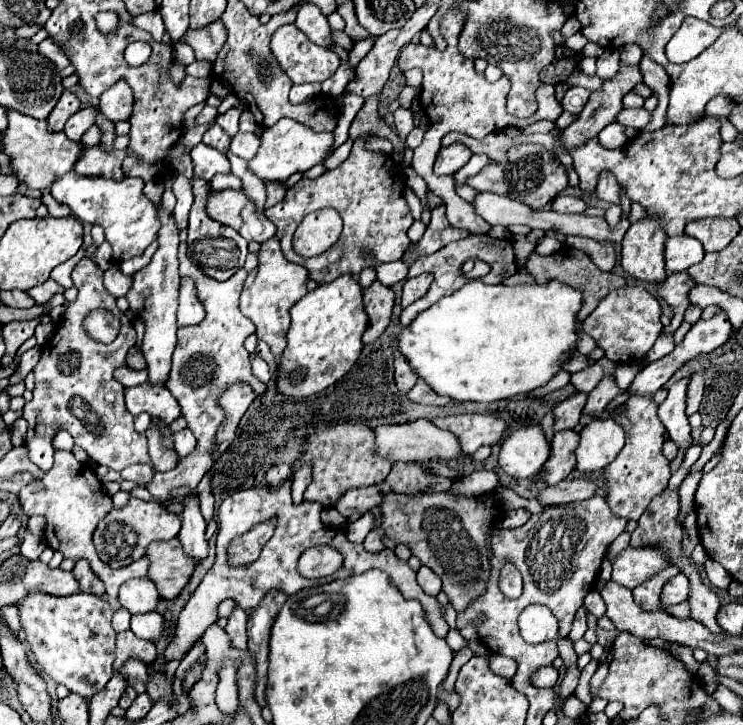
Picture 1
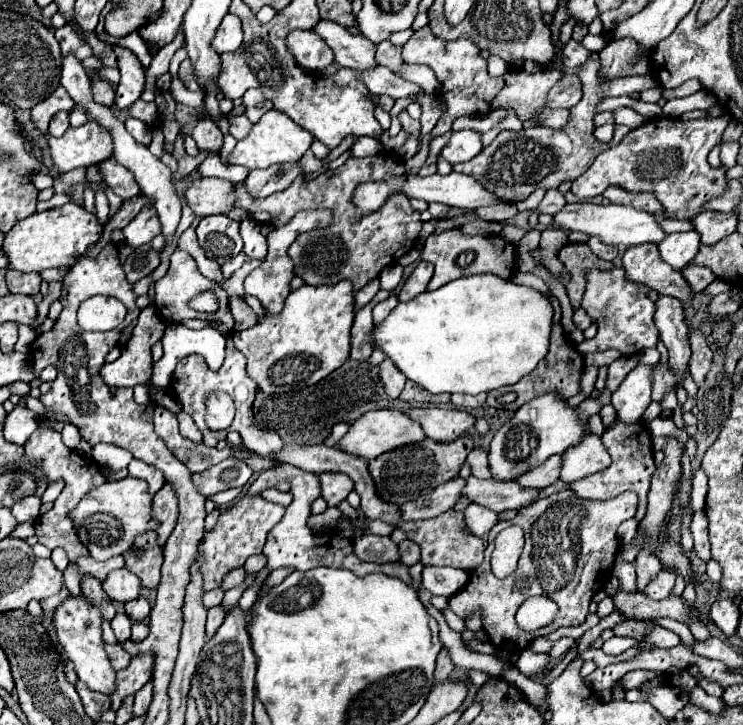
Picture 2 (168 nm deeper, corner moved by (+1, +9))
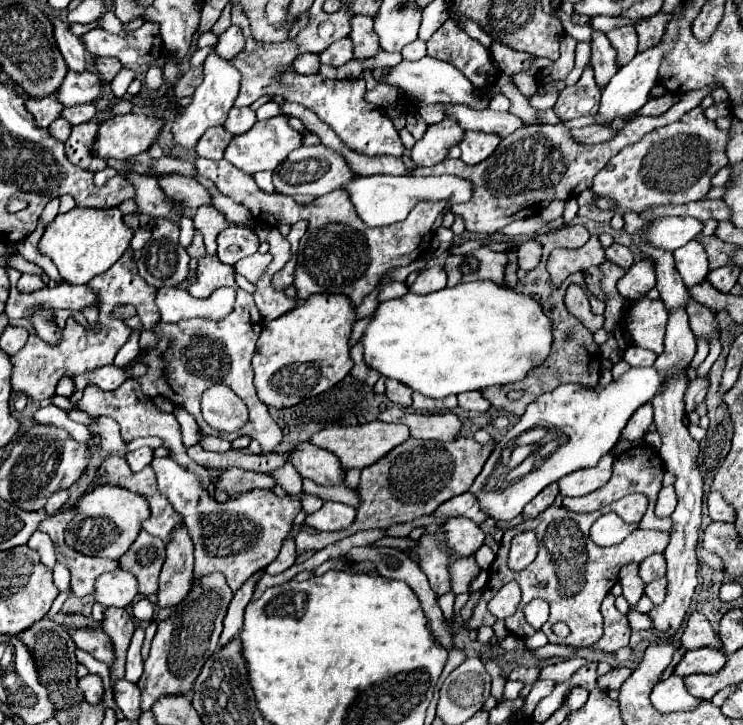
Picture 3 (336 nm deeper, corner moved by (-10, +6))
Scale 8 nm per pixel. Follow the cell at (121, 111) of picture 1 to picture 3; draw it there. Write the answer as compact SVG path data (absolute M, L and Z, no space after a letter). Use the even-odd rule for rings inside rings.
M67 71L63 83L59 85L57 99L65 107L79 105L79 103L91 103L103 97L103 81L97 73L91 71Z

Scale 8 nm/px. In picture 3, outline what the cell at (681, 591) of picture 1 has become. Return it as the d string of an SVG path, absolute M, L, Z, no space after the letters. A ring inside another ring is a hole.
M663 577L663 579L655 579L655 581L651 581L651 583L645 585L645 595L647 595L655 605L659 605L659 603L663 603L663 599L665 599L665 589L667 589L667 579L665 579L665 577Z

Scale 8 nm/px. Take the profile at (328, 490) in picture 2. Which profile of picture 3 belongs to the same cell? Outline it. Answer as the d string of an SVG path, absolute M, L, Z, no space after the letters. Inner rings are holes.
M299 443L287 453L289 463L305 479L313 479L319 485L341 485L345 471L339 465L339 459L329 451L323 451L311 443Z

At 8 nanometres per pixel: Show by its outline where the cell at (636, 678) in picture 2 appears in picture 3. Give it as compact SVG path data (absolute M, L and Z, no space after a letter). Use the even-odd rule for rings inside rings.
M695 649L687 651L685 657L679 661L675 667L675 673L685 677L691 673L717 673L723 669L727 661L727 655L723 651L713 651L713 649Z

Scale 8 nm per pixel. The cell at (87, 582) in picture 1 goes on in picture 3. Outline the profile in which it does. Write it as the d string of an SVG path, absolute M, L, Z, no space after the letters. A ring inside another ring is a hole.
M109 607L105 609L105 619L101 623L101 629L109 635L115 647L115 667L111 667L111 683L115 683L115 679L121 679L125 675L125 653L131 643L135 627L125 609Z

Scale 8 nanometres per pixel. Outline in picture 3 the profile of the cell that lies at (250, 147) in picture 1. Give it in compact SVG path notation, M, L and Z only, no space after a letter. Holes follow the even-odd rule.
M233 107L225 119L225 129L231 133L231 135L241 135L241 133L247 133L253 125L255 125L255 111L245 107L245 109L237 109Z

